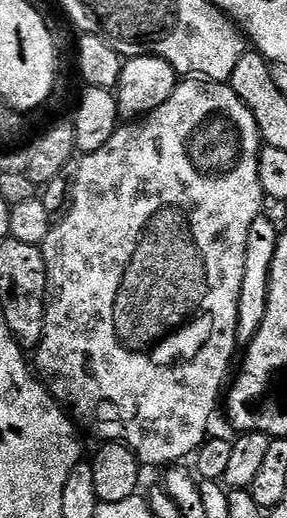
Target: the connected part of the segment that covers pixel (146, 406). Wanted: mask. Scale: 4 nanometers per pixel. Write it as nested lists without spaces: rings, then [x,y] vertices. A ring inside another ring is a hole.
[[[202,77],[188,78],[176,85],[165,105],[142,116],[141,121],[120,126],[113,137],[101,145],[101,149],[78,160],[72,208],[52,226],[49,237],[45,237],[41,244],[47,270],[47,308],[45,333],[33,351],[34,370],[47,392],[69,412],[76,424],[84,428],[87,426],[93,434],[100,435],[100,440],[125,444],[144,468],[163,469],[178,464],[186,460],[183,459],[186,455],[194,456],[199,446],[209,438],[207,430],[211,427],[211,414],[215,411],[215,402],[218,399],[220,402],[224,394],[232,370],[231,358],[237,348],[237,313],[241,305],[241,281],[245,281],[245,249],[249,245],[249,229],[265,211],[259,172],[260,150],[257,121],[235,90],[227,83],[212,83]]]

